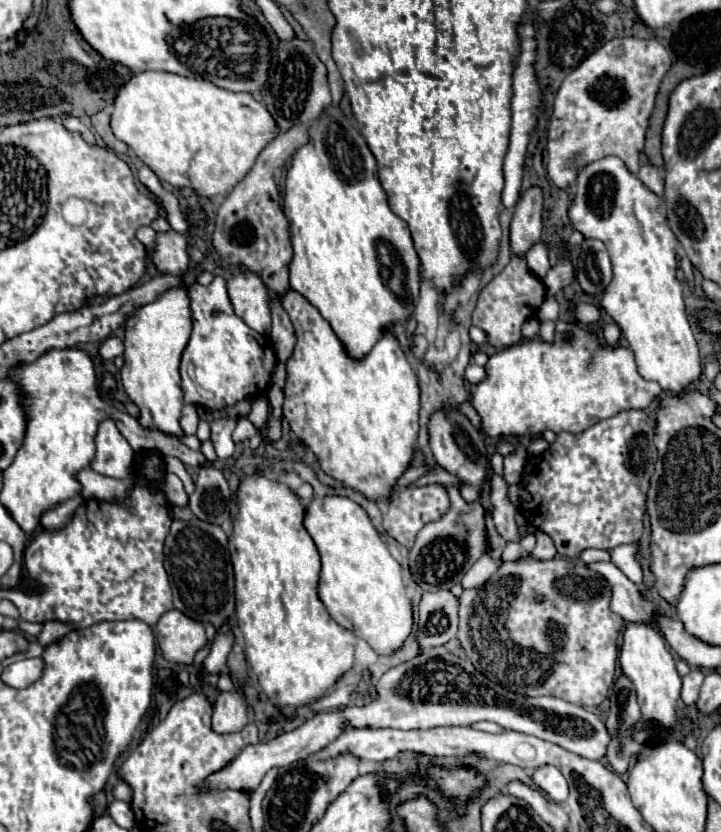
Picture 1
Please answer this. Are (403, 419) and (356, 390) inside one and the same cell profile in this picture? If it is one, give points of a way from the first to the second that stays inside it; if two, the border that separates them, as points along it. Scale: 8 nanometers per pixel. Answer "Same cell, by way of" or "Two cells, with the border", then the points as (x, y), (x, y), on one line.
Same cell, by way of (400, 414), (385, 408)

